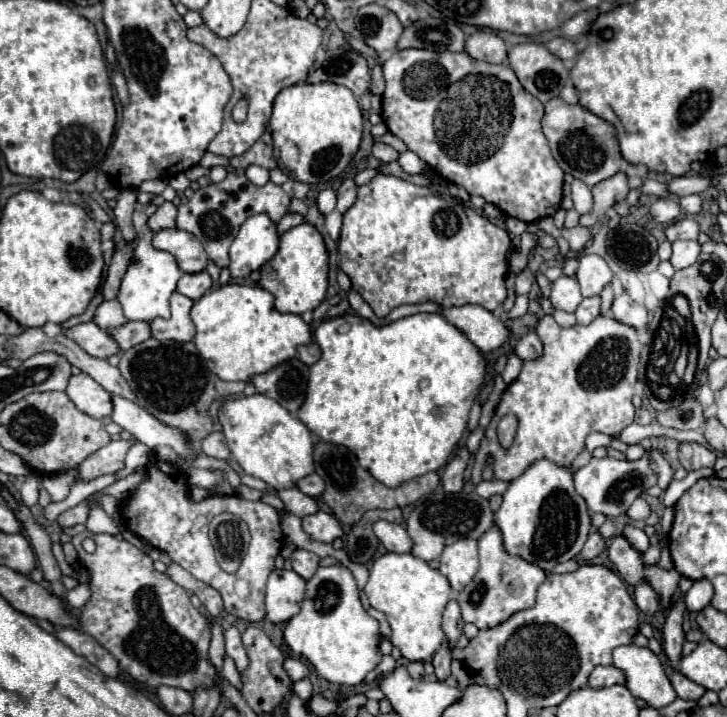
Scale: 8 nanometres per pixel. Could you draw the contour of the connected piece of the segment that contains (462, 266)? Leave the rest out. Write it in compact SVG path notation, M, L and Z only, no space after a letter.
M375 175L371 179L371 183L359 187L357 191L357 201L345 211L343 215L343 227L341 227L341 237L339 237L339 265L341 269L349 275L351 279L351 287L357 289L357 293L371 305L371 309L375 311L377 317L387 317L391 309L399 307L399 305L407 305L407 303L425 303L425 301L435 301L443 307L455 307L455 305L481 305L487 311L495 311L499 307L499 303L503 303L507 299L507 287L505 287L505 277L507 277L507 251L511 245L509 233L507 229L495 225L491 219L487 219L485 215L477 213L475 209L463 205L463 201L455 199L455 197L441 197L441 195L413 195L415 185L407 183L399 177L393 175Z

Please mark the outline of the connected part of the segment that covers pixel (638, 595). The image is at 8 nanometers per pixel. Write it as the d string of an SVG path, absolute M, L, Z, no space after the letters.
M647 583L635 587L635 603L637 603L637 607L639 607L647 617L653 617L653 615L659 611L657 593L655 593Z

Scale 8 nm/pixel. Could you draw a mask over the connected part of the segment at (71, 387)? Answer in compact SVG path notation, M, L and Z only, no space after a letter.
M85 373L73 375L65 389L75 407L95 419L103 419L111 413L111 395Z

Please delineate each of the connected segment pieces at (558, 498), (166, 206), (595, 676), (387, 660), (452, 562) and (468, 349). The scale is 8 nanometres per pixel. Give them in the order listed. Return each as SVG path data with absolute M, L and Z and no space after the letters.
M541 459L521 477L511 481L511 487L503 493L503 503L495 513L495 527L503 533L503 549L509 555L517 555L543 571L551 571L555 565L579 555L587 541L591 519L583 497L575 493L573 471Z
M165 201L163 205L157 207L157 211L147 219L147 225L149 229L155 233L155 231L161 231L161 229L171 229L175 227L175 217L177 217L177 207L169 201Z
M613 665L609 667L599 667L599 669L593 669L591 677L589 677L589 687L593 689L599 689L599 687L611 687L611 685L625 685L625 673Z
M385 655L381 659L381 663L377 665L377 669L373 669L367 677L365 677L365 683L373 683L377 677L381 677L383 673L391 673L395 669L395 659L391 655Z
M463 539L447 545L439 557L439 571L449 579L453 591L463 591L479 569L477 541Z
M417 313L385 327L375 327L359 315L341 315L323 321L313 339L321 349L321 359L309 367L307 393L299 409L299 419L311 433L353 451L359 463L387 487L399 487L447 463L467 427L471 403L487 371L487 361L459 329L447 325L437 313Z

